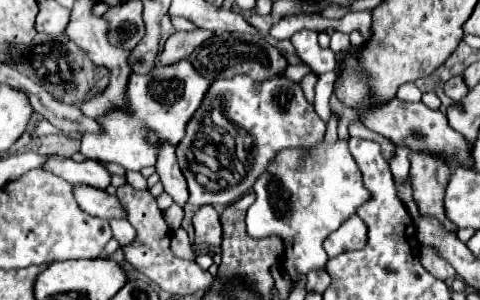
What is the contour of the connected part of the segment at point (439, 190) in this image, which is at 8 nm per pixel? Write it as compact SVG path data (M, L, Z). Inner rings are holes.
M411 154L411 188L413 200L423 216L439 220L445 230L457 232L457 226L447 220L443 196L451 176L451 170L439 162L439 158L423 158L423 154Z

